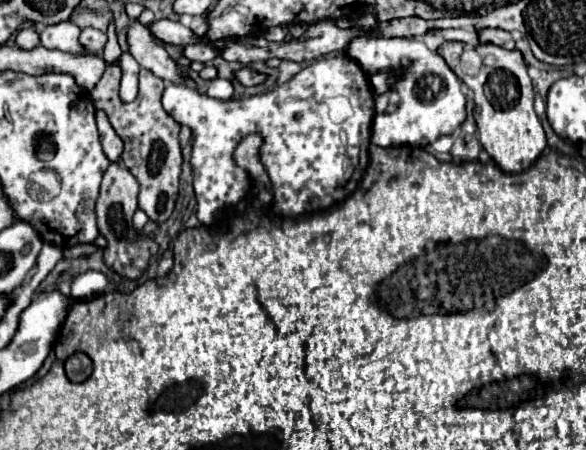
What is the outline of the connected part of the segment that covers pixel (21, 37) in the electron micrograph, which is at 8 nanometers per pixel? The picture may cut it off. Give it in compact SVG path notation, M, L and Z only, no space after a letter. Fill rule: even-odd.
M30 27L20 29L18 35L16 35L16 45L18 45L20 49L34 49L34 47L38 47L38 45L40 45L38 33L36 33L34 29L30 29Z

